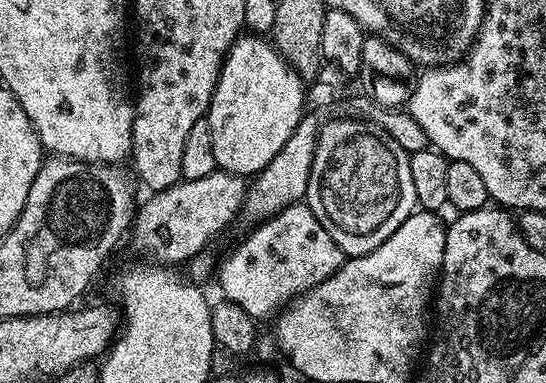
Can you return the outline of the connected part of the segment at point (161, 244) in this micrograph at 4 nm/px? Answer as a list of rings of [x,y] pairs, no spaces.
[[[220,170],[207,174],[207,178],[195,178],[194,180],[181,180],[175,186],[171,186],[162,192],[154,192],[148,198],[145,205],[136,209],[131,225],[131,237],[133,244],[142,252],[142,257],[150,261],[166,266],[181,266],[202,255],[209,244],[229,223],[235,221],[241,215],[241,207],[245,201],[245,189],[247,180],[244,176],[237,176],[233,172]]]

